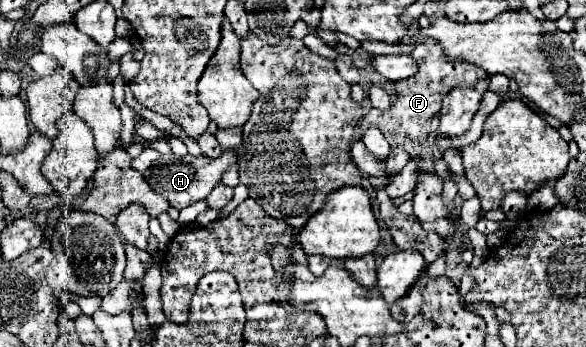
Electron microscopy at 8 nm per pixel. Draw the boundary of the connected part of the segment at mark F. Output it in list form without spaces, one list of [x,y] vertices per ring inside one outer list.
[[[424,42],[420,44],[422,50],[414,50],[414,60],[420,64],[418,74],[414,76],[416,82],[402,80],[394,84],[394,90],[398,92],[396,102],[388,112],[368,112],[366,118],[356,126],[356,134],[364,134],[368,128],[378,128],[384,134],[386,132],[406,132],[412,140],[422,142],[430,134],[438,132],[438,114],[440,114],[440,102],[448,90],[454,90],[456,86],[474,86],[478,80],[486,78],[486,72],[480,70],[478,66],[472,66],[468,62],[448,62],[444,58],[444,50],[436,46],[436,42]]]

